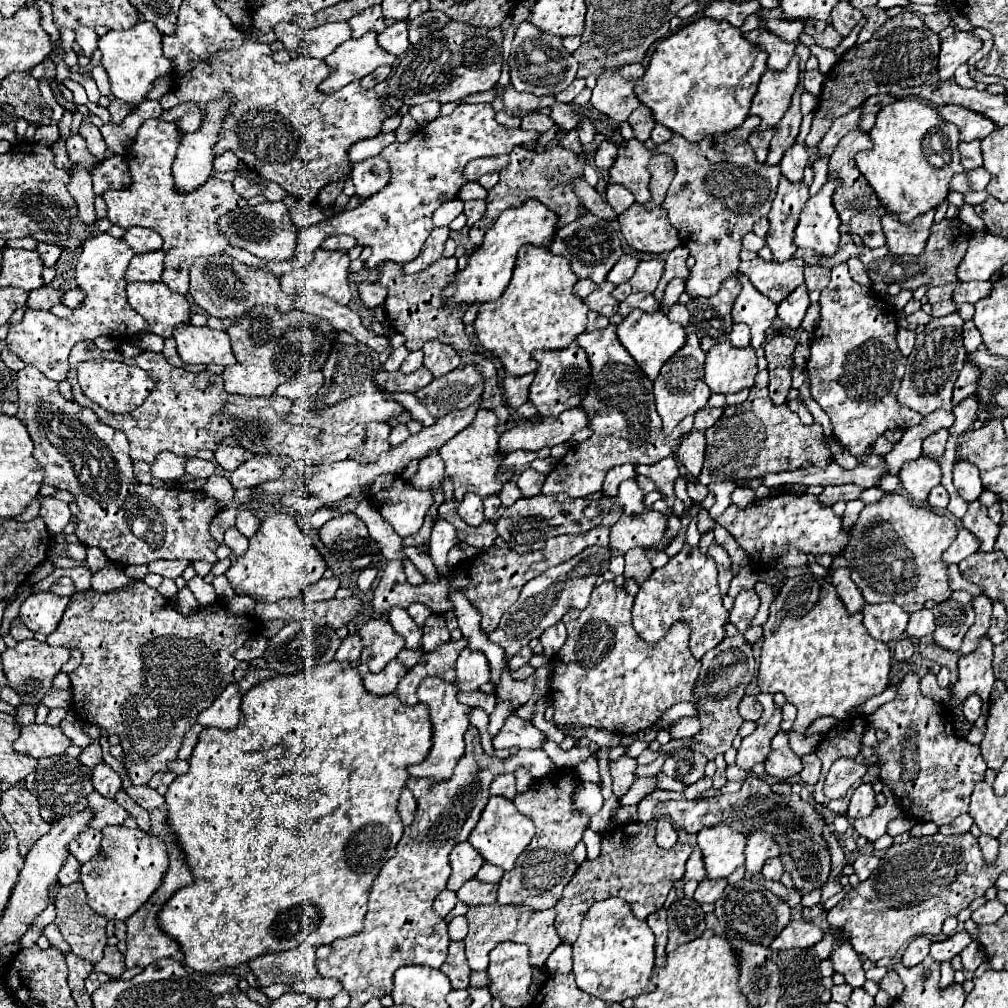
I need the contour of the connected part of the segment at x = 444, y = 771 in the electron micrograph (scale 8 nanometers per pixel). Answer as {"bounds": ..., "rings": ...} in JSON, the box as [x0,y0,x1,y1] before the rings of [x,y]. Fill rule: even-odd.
{"bounds":[409,677,469,779],"rings":[[[427,677],[427,681],[421,681],[419,685],[419,701],[429,705],[431,711],[431,721],[433,721],[433,747],[429,753],[429,759],[425,759],[419,765],[411,765],[409,767],[409,775],[413,777],[431,777],[431,779],[447,779],[453,773],[453,767],[457,765],[457,761],[463,755],[465,743],[463,743],[463,735],[469,727],[469,705],[461,705],[457,701],[457,693],[459,689],[455,689],[455,683],[447,683],[447,681],[439,681],[439,677]]]}

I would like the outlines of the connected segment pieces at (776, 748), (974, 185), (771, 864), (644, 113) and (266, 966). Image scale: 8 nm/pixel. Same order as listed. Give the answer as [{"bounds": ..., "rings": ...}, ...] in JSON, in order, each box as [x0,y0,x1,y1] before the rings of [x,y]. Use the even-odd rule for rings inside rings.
[{"bounds":[765,731,803,781],"rings":[[[779,731],[773,737],[771,753],[765,761],[765,773],[773,779],[785,781],[785,779],[797,775],[801,769],[803,769],[801,759],[791,749],[787,749],[787,733]]]},{"bounds":[951,167,989,193],"rings":[[[985,167],[973,169],[973,171],[963,171],[951,179],[951,191],[959,193],[969,193],[969,191],[981,191],[989,183],[989,173]]]},{"bounds":[761,857,783,881],"rings":[[[775,857],[775,859],[767,859],[765,865],[763,865],[763,871],[761,871],[761,873],[763,873],[765,879],[773,879],[773,881],[781,879],[781,875],[783,875],[781,859],[779,859],[779,857]]]},{"bounds":[627,105,655,143],"rings":[[[639,105],[639,107],[629,115],[627,121],[629,121],[629,125],[633,127],[635,137],[637,137],[641,143],[645,143],[645,141],[649,139],[651,129],[655,127],[655,119],[653,119],[651,111],[649,111],[645,105]]]},{"bounds":[249,945,317,987],"rings":[[[299,945],[289,951],[265,953],[249,961],[251,971],[257,975],[261,987],[273,983],[297,983],[317,975],[315,967],[315,947]]]}]

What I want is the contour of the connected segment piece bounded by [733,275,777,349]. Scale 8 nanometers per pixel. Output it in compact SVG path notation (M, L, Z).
M741 275L739 281L743 291L733 303L733 321L747 323L751 327L751 347L759 349L765 343L765 331L777 317L777 305L769 297L763 297L747 277Z

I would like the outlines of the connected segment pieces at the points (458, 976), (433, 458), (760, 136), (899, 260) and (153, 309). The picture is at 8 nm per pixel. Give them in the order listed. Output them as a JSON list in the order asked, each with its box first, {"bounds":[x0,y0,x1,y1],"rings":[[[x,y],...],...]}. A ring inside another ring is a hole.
[{"bounds":[443,941,469,989],"rings":[[[451,941],[447,961],[443,963],[443,973],[449,975],[453,989],[467,989],[469,987],[469,965],[465,957],[463,941]]]},{"bounds":[409,449,443,489],"rings":[[[439,449],[427,453],[427,457],[423,457],[423,461],[419,463],[419,471],[413,479],[409,479],[411,485],[419,487],[419,489],[437,489],[441,487],[441,479],[443,479],[443,461],[439,457]]]},{"bounds":[749,129,773,163],"rings":[[[765,129],[765,131],[753,133],[753,135],[749,137],[749,145],[753,147],[753,151],[755,151],[755,155],[757,155],[757,161],[761,161],[761,163],[765,163],[765,159],[767,159],[771,137],[773,137],[773,129]]]},{"bounds":[794,219,971,317],"rings":[[[945,219],[931,227],[931,235],[929,235],[929,241],[927,241],[923,253],[919,253],[915,257],[911,257],[911,255],[895,257],[887,251],[885,245],[879,249],[871,249],[865,245],[857,247],[852,241],[851,235],[847,233],[841,234],[839,249],[837,249],[835,257],[819,257],[814,251],[801,248],[797,249],[794,257],[803,258],[806,265],[819,264],[827,268],[833,268],[839,263],[846,262],[847,259],[856,257],[861,259],[861,263],[865,265],[867,275],[871,277],[873,283],[899,283],[903,289],[919,289],[921,285],[929,285],[927,297],[935,305],[933,311],[939,311],[939,313],[933,313],[933,317],[945,317],[955,311],[955,303],[951,301],[953,289],[959,285],[959,279],[955,273],[957,273],[959,261],[963,259],[963,255],[967,251],[969,239],[971,239],[971,229],[961,219],[951,219],[951,221]]]},{"bounds":[129,283,189,337],"rings":[[[129,283],[129,305],[145,317],[151,331],[161,337],[173,337],[173,329],[179,323],[189,321],[189,301],[185,295],[171,291],[165,283]]]}]

